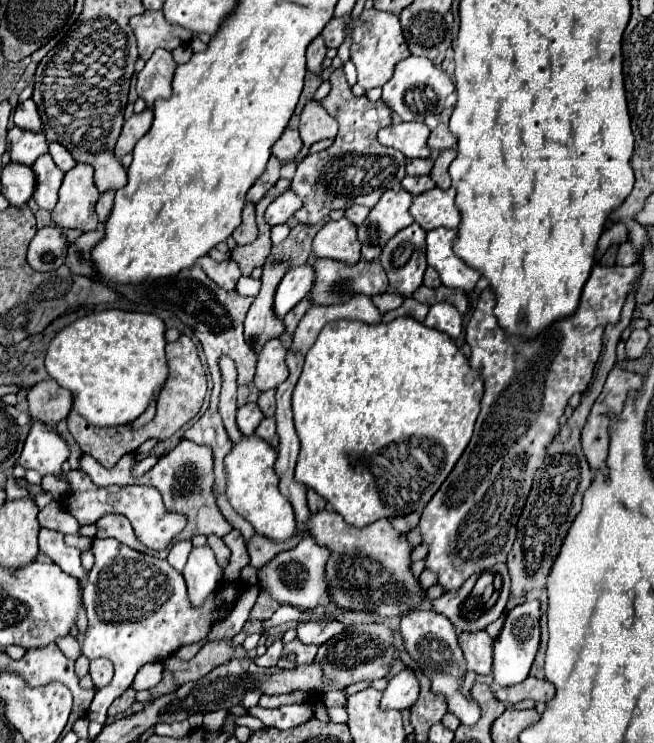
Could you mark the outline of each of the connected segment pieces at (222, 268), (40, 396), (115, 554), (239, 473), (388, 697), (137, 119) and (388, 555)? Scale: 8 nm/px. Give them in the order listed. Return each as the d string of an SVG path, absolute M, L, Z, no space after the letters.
M200 257L198 265L204 269L204 273L222 289L232 291L236 287L236 281L240 279L240 267L236 265L236 261L226 259L222 263L210 259L210 257Z
M40 381L30 389L30 415L46 425L56 425L66 419L72 409L72 393L56 381Z
M94 539L92 543L94 551L94 567L88 573L88 581L84 585L84 601L86 601L86 613L88 613L88 631L82 641L82 655L94 659L94 657L108 657L114 663L114 679L106 687L99 689L95 694L87 715L90 721L104 723L107 721L108 707L116 697L120 697L130 685L136 675L136 671L144 663L162 661L168 655L172 655L178 647L190 645L196 641L202 641L210 627L212 627L212 609L220 607L222 603L232 605L242 589L240 583L220 583L220 593L216 591L202 607L192 607L186 595L186 583L182 573L178 573L166 559L158 559L148 553L140 553L136 549L130 549L128 545L120 543L118 539Z
M252 435L244 437L240 443L232 447L232 451L226 455L226 495L230 505L254 527L254 531L262 537L268 537L270 541L288 541L296 533L296 521L294 511L288 499L282 497L278 489L278 477L274 471L276 463L276 449L268 445L264 439Z
M404 669L388 681L388 687L384 689L384 695L380 701L380 709L384 711L408 709L418 699L418 691L420 691L418 679L410 669Z
M144 109L142 113L132 115L130 119L124 121L122 133L120 133L118 143L114 147L116 159L122 159L126 153L130 153L134 149L134 145L138 143L138 139L142 139L148 133L148 129L152 125L152 119L154 119L152 109Z
M320 511L312 515L308 529L316 543L332 551L326 575L330 595L340 609L368 609L378 615L404 615L424 599L418 579L410 573L410 543L398 533L388 519L380 519L368 527L350 527L336 511Z

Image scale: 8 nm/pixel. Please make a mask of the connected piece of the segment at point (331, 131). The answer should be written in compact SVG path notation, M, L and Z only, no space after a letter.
M308 101L300 115L300 137L304 141L304 155L308 147L320 139L336 137L338 123L336 119L322 107L320 101Z

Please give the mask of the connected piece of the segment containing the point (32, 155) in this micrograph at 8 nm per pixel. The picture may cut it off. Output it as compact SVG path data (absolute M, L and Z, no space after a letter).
M12 127L8 131L8 145L12 161L22 165L32 165L40 155L48 151L44 133L32 133L20 127Z

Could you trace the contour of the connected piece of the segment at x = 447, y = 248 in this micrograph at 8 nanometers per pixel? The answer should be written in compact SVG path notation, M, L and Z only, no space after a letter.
M438 227L428 231L426 235L426 259L428 265L434 267L446 287L462 289L470 293L480 279L480 273L468 267L462 259L458 259L452 251L452 241L456 237L454 229Z

